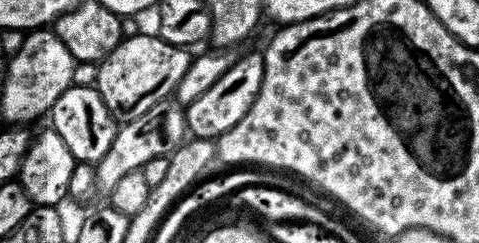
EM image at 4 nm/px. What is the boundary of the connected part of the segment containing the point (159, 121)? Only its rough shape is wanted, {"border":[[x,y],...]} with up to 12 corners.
{"border":[[159,100],[122,121],[97,185],[140,170],[186,141],[185,107]]}

